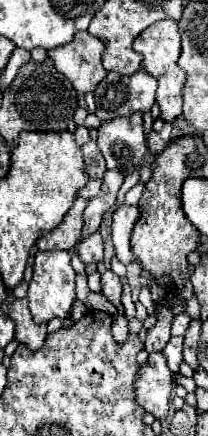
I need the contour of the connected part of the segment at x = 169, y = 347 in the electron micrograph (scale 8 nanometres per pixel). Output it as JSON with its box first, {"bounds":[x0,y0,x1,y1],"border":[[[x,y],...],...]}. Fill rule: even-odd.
{"bounds":[162,336,184,372],"border":[[[176,336],[176,338],[172,338],[172,340],[166,344],[166,348],[162,350],[162,354],[166,356],[168,368],[170,368],[172,372],[178,372],[178,366],[180,366],[180,362],[182,362],[182,348],[184,348],[182,342],[184,342],[184,338]]]}

